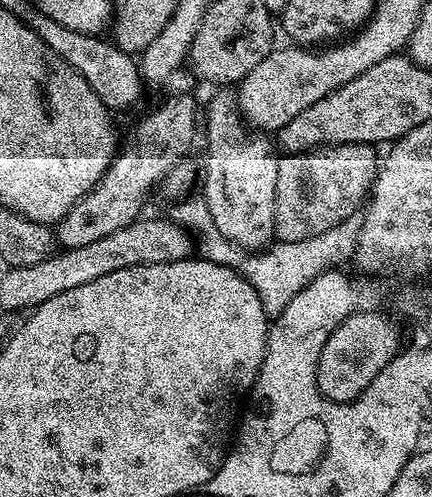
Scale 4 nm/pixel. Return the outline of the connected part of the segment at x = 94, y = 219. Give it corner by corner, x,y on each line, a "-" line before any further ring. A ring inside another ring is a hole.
177,94
157,106
146,118
133,126
129,135
124,135
113,163
99,184
82,196
55,226
55,242
58,247
70,250
83,248
102,236
111,236
119,228
127,228
136,218
142,217
145,201
152,190
156,191
165,177
178,162
186,157
193,133
199,130
199,106
189,94
-
198,118
198,126
197,126

